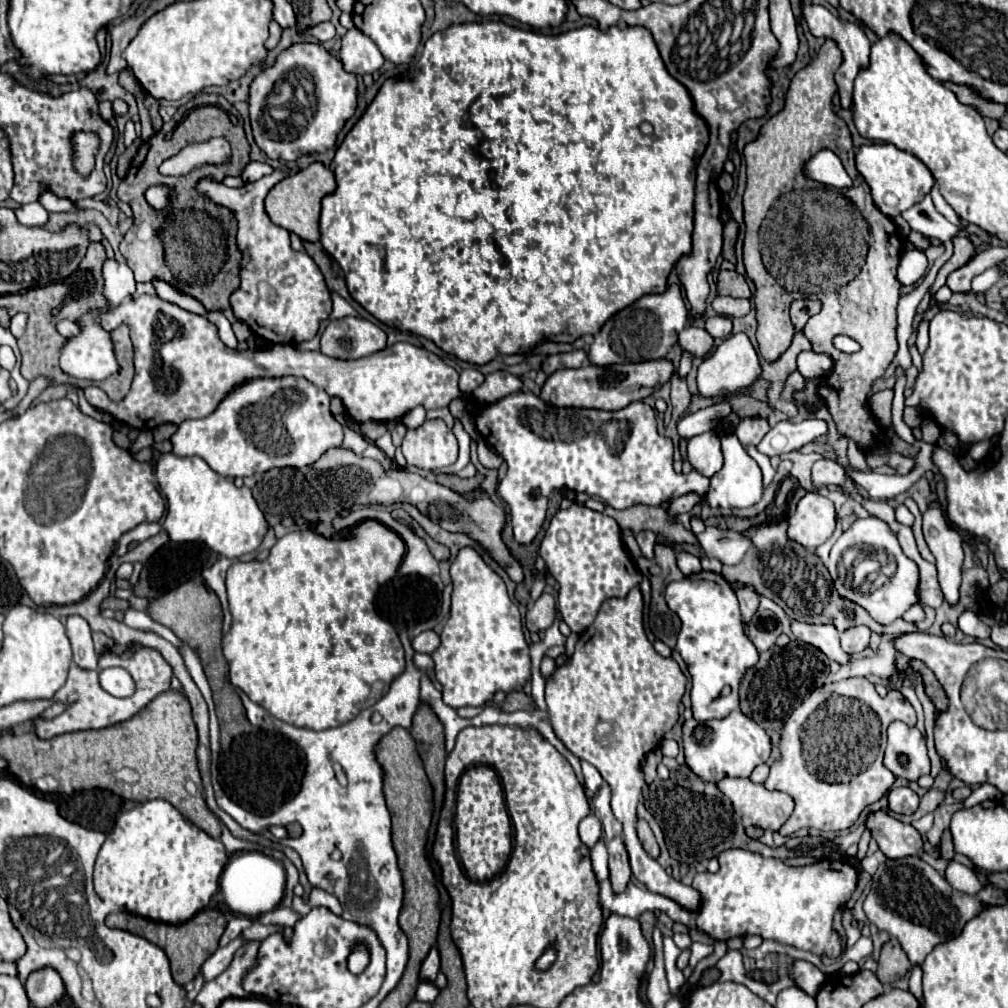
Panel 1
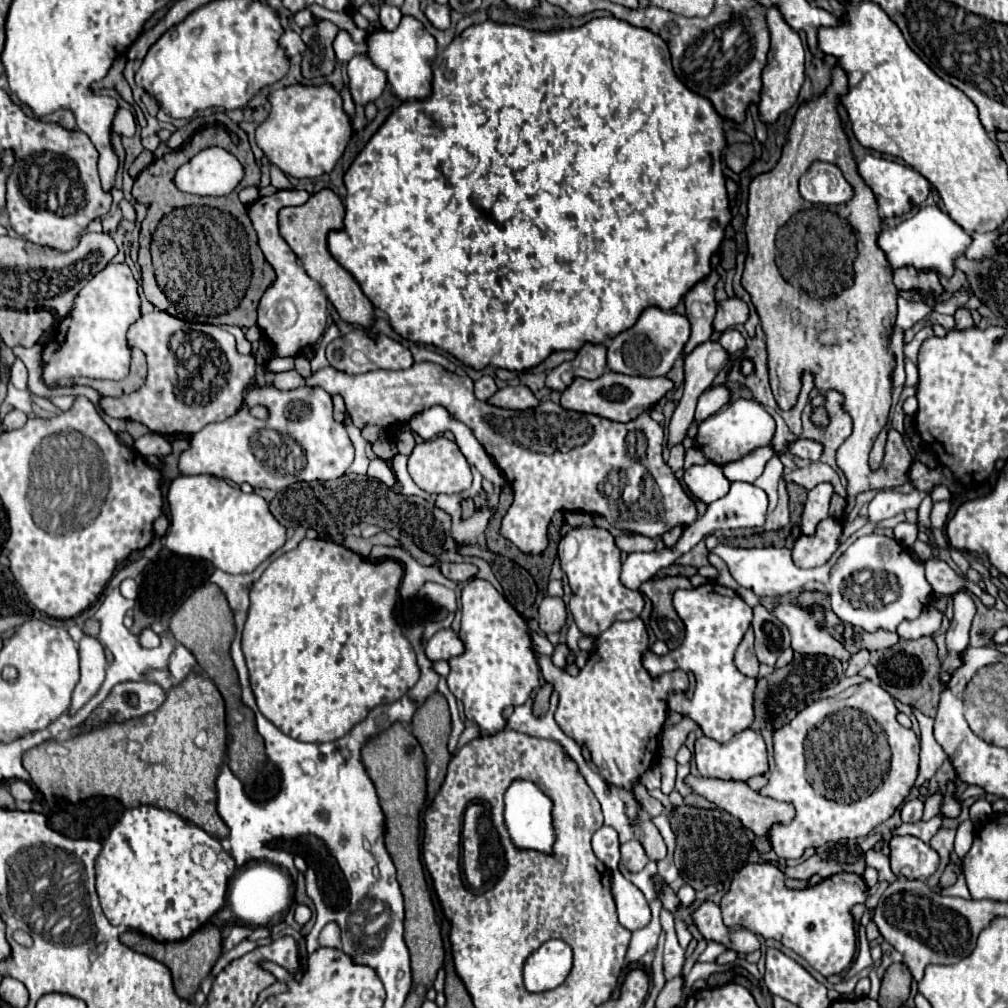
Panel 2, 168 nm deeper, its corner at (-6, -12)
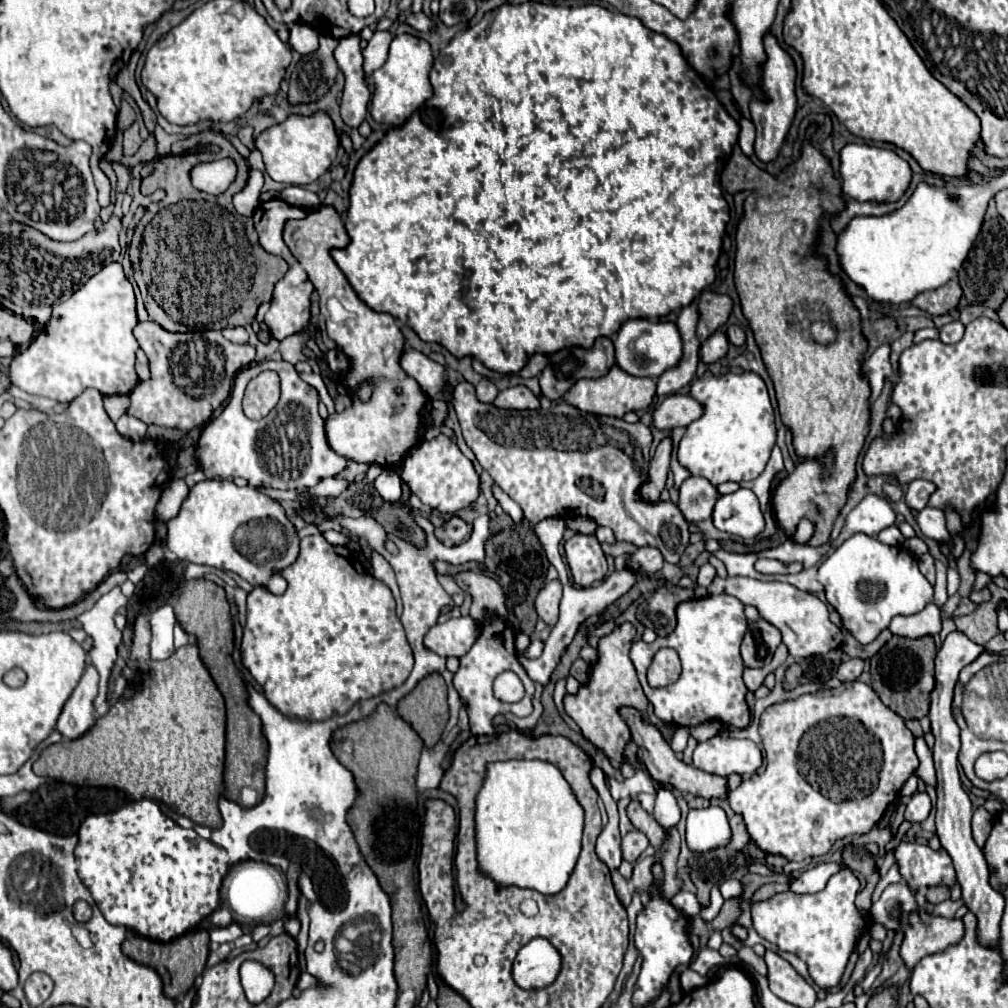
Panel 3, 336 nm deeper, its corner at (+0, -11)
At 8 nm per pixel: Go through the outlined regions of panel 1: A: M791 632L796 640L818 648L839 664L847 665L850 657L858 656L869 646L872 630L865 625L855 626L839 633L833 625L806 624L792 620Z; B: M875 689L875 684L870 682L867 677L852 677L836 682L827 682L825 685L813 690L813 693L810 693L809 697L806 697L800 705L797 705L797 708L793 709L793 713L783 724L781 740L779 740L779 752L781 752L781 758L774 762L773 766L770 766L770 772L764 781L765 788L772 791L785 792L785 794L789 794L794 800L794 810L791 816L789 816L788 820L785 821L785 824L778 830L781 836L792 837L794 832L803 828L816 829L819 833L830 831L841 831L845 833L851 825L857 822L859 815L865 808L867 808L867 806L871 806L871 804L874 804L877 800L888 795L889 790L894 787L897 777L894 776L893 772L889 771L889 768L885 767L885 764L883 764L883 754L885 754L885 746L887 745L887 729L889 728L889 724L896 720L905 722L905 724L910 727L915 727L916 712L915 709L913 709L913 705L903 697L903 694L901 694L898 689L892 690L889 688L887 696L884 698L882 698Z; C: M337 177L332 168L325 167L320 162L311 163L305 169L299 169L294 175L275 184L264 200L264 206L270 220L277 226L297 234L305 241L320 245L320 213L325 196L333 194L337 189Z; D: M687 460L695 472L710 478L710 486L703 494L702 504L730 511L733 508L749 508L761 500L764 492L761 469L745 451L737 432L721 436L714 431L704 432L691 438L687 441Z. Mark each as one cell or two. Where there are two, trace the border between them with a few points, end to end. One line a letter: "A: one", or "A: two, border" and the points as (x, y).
A: two, border (840, 633), (840, 647), (849, 657)
B: one
C: one
D: two, border (720, 436), (720, 466), (710, 478)

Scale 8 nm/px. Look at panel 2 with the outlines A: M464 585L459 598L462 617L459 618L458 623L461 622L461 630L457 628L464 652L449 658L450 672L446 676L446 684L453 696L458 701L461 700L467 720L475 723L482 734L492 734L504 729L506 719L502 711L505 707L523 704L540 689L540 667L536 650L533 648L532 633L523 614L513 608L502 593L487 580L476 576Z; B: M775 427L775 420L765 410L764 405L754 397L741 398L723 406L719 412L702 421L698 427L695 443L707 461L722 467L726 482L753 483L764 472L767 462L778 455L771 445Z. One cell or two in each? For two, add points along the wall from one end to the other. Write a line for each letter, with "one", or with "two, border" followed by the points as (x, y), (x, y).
A: one
B: two, border (770, 445), (757, 447), (722, 467)

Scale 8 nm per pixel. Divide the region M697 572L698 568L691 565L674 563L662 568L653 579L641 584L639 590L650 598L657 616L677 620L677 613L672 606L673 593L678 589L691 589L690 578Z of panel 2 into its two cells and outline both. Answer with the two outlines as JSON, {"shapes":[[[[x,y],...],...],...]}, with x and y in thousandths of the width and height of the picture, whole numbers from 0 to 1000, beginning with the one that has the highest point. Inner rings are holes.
{"shapes":[[[[669,559],[661,563],[657,563],[652,569],[650,569],[648,574],[660,573],[660,571],[680,571],[681,573],[687,573],[691,567],[692,563],[686,561],[673,561]]],[[[660,571],[660,573],[644,574],[636,579],[634,585],[645,593],[647,603],[652,611],[672,615],[672,608],[667,601],[668,588],[673,584],[686,584],[685,573],[680,571]]]]}

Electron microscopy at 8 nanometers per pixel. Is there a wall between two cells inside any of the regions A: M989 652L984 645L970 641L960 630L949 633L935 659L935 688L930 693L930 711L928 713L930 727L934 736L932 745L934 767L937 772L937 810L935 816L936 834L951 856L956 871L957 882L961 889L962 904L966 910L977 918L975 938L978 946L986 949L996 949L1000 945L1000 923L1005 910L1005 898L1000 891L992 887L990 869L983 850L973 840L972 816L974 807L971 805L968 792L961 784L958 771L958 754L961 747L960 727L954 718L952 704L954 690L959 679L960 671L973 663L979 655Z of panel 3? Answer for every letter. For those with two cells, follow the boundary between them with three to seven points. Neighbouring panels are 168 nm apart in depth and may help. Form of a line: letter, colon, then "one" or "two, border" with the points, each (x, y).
A: one

